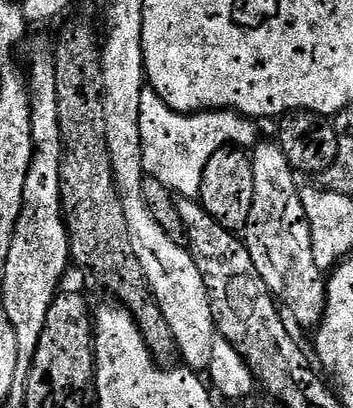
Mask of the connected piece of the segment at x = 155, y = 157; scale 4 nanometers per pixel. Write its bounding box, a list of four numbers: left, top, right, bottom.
[140,86,258,198]

